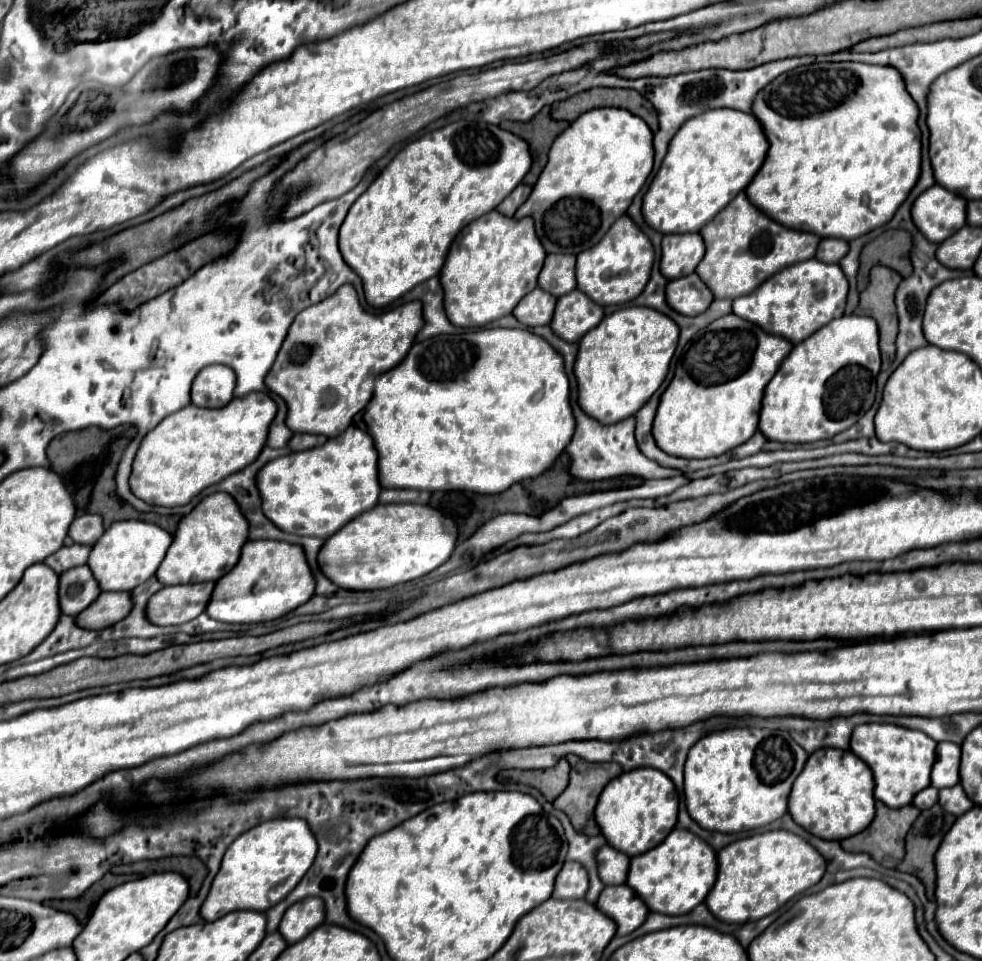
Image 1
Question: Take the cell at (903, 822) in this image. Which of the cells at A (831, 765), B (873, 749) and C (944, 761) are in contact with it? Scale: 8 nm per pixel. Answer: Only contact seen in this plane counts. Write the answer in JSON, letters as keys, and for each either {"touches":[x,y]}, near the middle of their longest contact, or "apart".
{"A":{"touches":[866,825]},"B":{"touches":[891,806]},"C":"apart"}

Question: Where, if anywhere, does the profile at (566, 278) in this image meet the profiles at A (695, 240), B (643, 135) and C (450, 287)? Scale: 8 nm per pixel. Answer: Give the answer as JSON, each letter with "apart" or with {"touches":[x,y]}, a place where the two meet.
{"A":"apart","B":{"touches":[563,252]},"C":{"touches":[541,270]}}

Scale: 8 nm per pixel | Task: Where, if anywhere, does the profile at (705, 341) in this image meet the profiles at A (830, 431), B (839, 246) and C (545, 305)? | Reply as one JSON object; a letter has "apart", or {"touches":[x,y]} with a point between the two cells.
{"A":{"touches":[768,383]},"B":"apart","C":"apart"}

